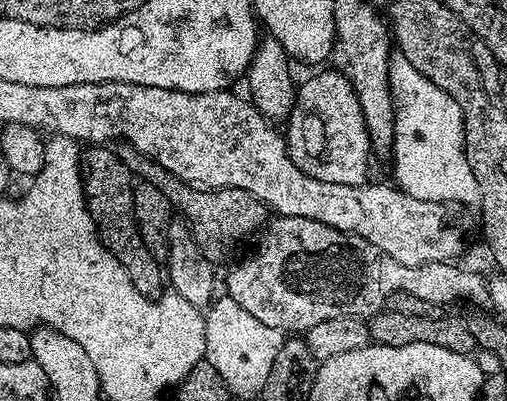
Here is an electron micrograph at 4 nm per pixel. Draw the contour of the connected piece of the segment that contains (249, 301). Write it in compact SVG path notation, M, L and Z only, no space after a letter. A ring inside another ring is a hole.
M301 216L274 217L266 223L259 240L259 251L241 259L228 272L227 294L248 317L282 332L306 332L313 328L313 324L321 324L321 320L333 320L333 316L370 319L372 314L378 314L386 307L387 298L393 291L407 291L421 300L442 306L449 306L455 300L484 303L489 300L486 278L473 270L459 267L458 263L433 261L421 266L401 264L381 252L381 248L369 244L369 240L329 228L317 220L305 220Z

